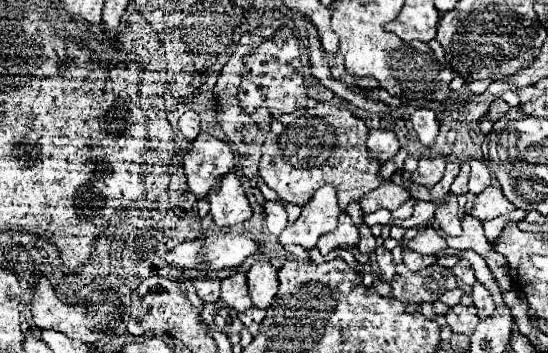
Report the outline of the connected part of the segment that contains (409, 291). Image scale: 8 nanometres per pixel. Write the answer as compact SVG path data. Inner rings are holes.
M401 263L397 265L397 273L389 285L397 301L425 303L425 301L437 301L439 295L457 287L457 281L451 269L445 269L437 263L421 271L411 271L407 269L405 263Z

